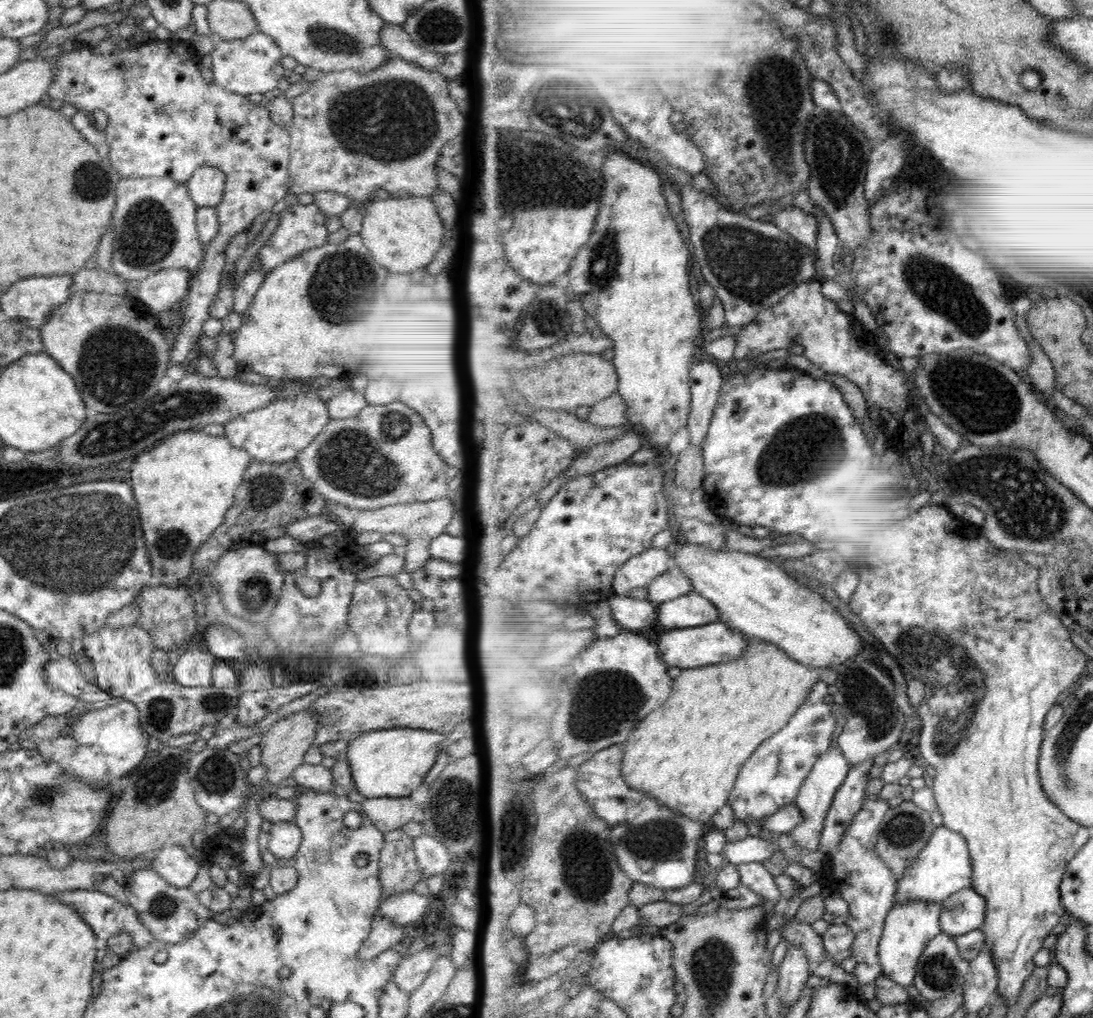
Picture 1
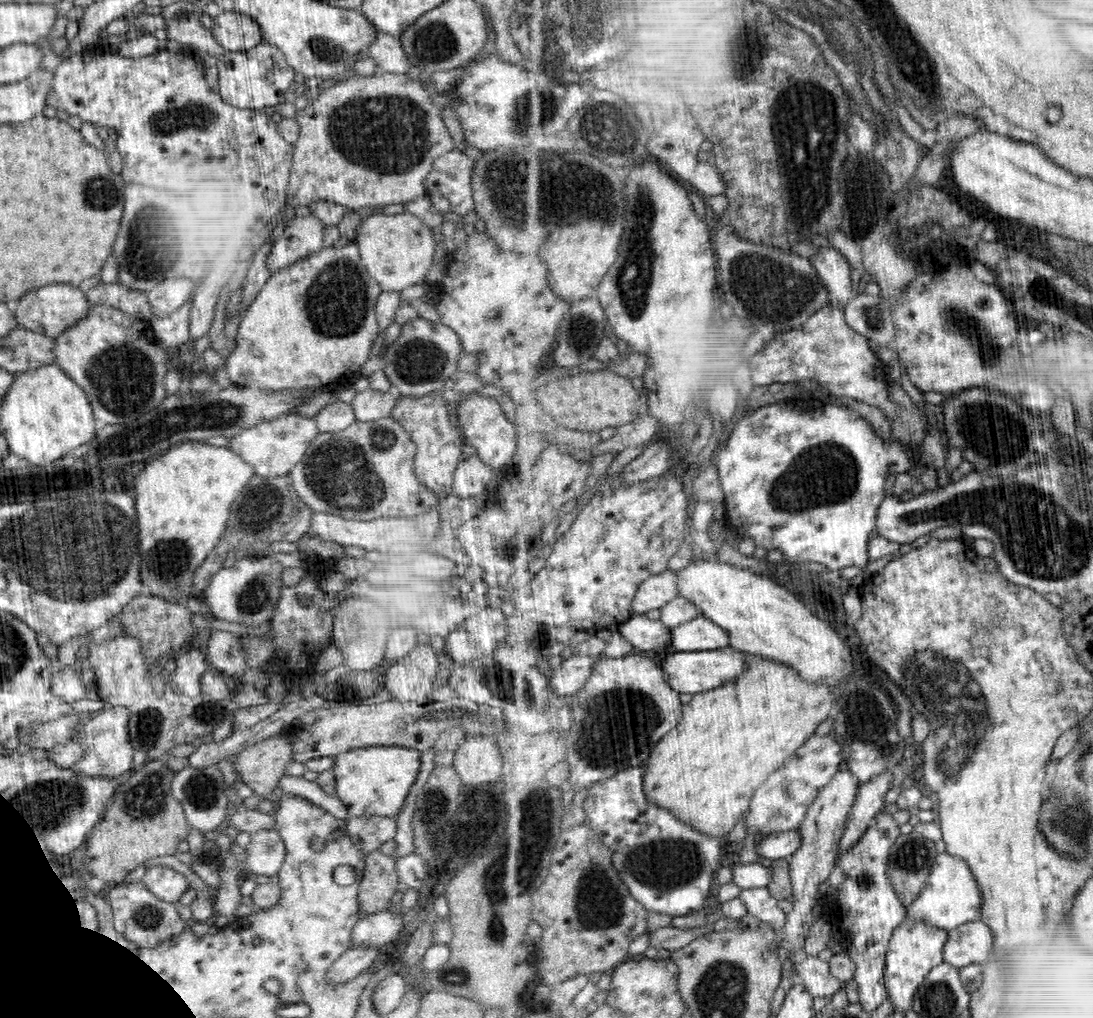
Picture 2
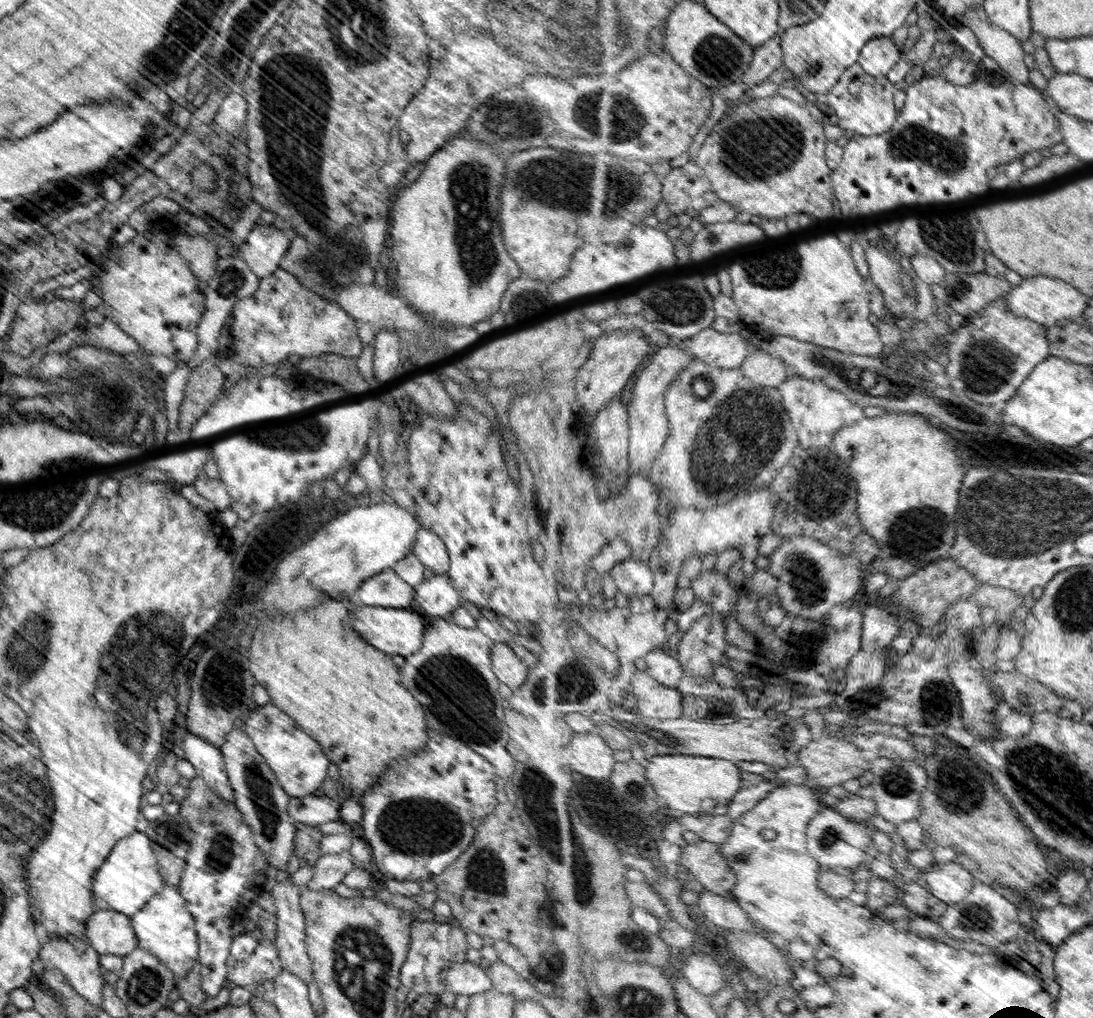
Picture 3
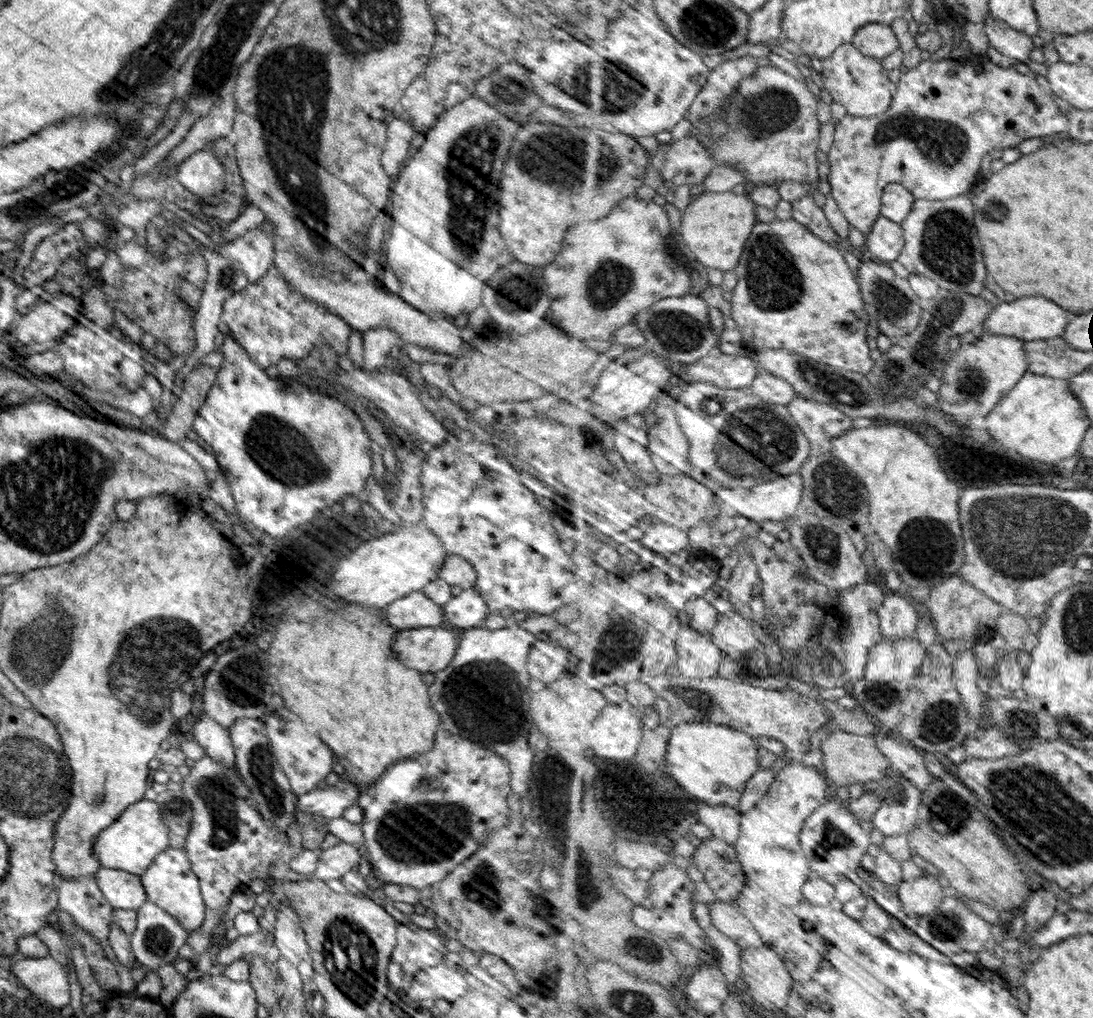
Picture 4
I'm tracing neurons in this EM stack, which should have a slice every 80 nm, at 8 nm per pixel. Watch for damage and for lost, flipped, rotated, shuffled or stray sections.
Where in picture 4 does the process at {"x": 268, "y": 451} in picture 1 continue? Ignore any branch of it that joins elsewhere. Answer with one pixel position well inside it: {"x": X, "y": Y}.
{"x": 821, "y": 422}

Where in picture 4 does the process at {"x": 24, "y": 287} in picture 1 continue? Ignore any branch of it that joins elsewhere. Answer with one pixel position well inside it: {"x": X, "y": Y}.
{"x": 1036, "y": 319}

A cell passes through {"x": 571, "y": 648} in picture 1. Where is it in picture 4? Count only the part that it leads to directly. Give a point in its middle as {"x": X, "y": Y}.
{"x": 545, "y": 662}

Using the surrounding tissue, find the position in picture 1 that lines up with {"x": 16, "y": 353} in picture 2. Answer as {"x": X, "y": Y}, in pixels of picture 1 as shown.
{"x": 10, "y": 347}

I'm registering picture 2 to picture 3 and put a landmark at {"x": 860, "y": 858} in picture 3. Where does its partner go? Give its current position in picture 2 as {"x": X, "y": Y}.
{"x": 244, "y": 869}

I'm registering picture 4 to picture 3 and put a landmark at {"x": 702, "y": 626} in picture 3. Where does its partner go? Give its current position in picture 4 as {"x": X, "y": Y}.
{"x": 739, "y": 576}

